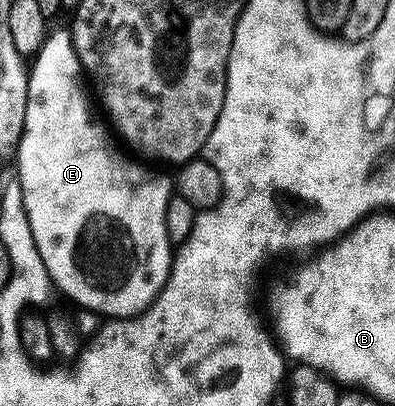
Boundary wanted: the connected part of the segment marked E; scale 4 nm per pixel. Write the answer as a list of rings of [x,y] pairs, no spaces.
[[[51,28],[46,35],[46,41],[38,48],[38,52],[36,56],[33,58],[34,66],[29,66],[28,76],[26,78],[26,90],[28,91],[28,103],[26,104],[26,114],[24,115],[24,127],[22,128],[22,137],[18,140],[18,147],[16,150],[16,156],[18,156],[18,174],[16,174],[16,180],[18,182],[18,186],[22,189],[22,198],[24,199],[24,211],[28,215],[28,223],[32,227],[32,239],[36,239],[36,251],[40,251],[40,259],[44,259],[44,267],[48,271],[48,275],[50,276],[53,288],[55,290],[58,289],[63,293],[66,297],[71,297],[72,300],[75,301],[76,304],[79,305],[82,309],[91,309],[94,313],[99,313],[100,316],[106,317],[105,319],[133,319],[143,313],[146,312],[147,309],[153,305],[154,301],[157,300],[159,293],[161,293],[162,288],[166,285],[166,280],[170,278],[170,267],[172,264],[172,246],[170,240],[168,239],[168,230],[166,230],[166,208],[168,207],[168,203],[170,202],[170,198],[172,196],[172,181],[165,177],[162,173],[157,173],[157,168],[147,167],[145,164],[139,163],[133,156],[125,157],[124,154],[118,150],[119,142],[115,140],[112,136],[111,130],[107,128],[105,124],[101,125],[100,122],[97,121],[96,118],[90,114],[90,97],[91,94],[88,92],[86,94],[86,89],[82,86],[83,78],[80,74],[83,72],[82,64],[80,63],[80,59],[76,55],[76,51],[74,50],[74,39],[69,28],[66,29],[54,29]]]

